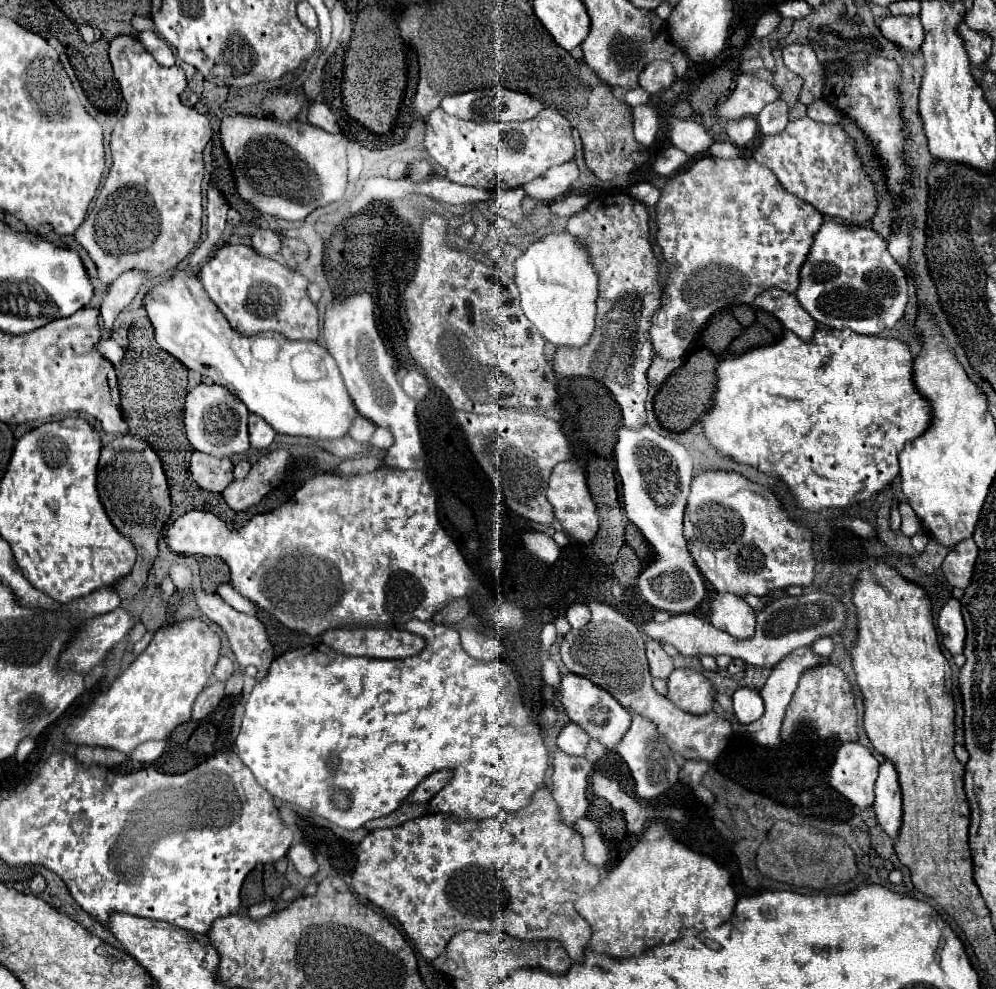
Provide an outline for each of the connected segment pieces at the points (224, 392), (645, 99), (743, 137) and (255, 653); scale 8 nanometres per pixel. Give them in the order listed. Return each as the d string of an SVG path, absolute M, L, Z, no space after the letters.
M199 384L197 388L193 388L185 396L183 414L185 414L187 438L197 452L223 458L223 452L227 452L227 446L235 446L235 440L249 440L249 434L247 434L249 410L227 388L221 388L217 384L211 384L211 386Z
M641 87L628 91L625 96L625 102L629 106L638 106L649 103L649 101L650 95Z
M737 120L737 122L727 122L727 140L745 146L755 138L757 132L757 122L755 120Z
M195 590L195 592L197 592L197 604L199 604L201 612L203 612L211 622L219 624L219 626L225 630L225 634L227 634L227 638L229 638L229 644L231 644L231 650L233 650L233 654L235 654L239 666L241 666L241 668L245 668L245 666L249 666L249 664L257 666L257 678L255 678L255 682L263 680L265 674L267 674L267 670L269 670L269 664L273 662L273 646L271 646L269 636L267 636L267 632L265 632L265 626L259 622L259 618L257 618L257 616L251 616L251 614L245 614L245 612L233 610L233 608L231 608L229 604L225 604L217 594L207 594L207 592L203 592L203 590Z

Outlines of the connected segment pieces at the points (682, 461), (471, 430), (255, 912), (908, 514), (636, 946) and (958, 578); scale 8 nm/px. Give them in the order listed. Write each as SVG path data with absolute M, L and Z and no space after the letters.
M649 426L639 432L621 428L615 458L623 484L623 508L653 552L637 578L637 590L653 608L681 614L683 606L687 606L687 594L695 594L695 580L703 580L683 536L683 510L693 478L693 460L677 440Z
M499 408L495 414L475 414L475 412L455 412L457 428L483 468L499 484L507 506L519 516L537 522L551 524L555 520L553 508L545 498L549 474L555 464L571 460L571 448L563 434L559 422L545 418L543 414Z
M263 902L263 904L249 906L249 908L247 908L247 916L251 916L253 920L263 920L265 916L269 916L269 914L271 914L273 906L275 906L273 902Z
M902 502L898 510L901 514L900 530L908 537L914 536L921 529L921 523L918 518L915 518L913 508L907 502Z
M653 822L643 838L631 848L631 852L589 892L585 892L577 902L575 910L589 922L593 936L589 948L611 958L633 958L651 946L671 942L693 924L693 934L707 928L715 928L727 922L735 910L737 896L731 888L731 878L725 868L705 854L697 854L675 840L675 834L663 824Z
M969 538L961 544L957 544L947 558L943 560L943 574L949 580L949 584L957 586L957 588L967 588L973 576L973 568L975 568L975 560L977 560L977 544Z

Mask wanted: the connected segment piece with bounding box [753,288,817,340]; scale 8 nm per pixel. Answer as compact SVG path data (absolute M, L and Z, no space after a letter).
M771 288L771 290L763 292L761 296L757 296L753 304L757 308L767 310L773 316L777 316L783 322L783 326L787 330L795 332L801 340L811 340L817 330L817 322L801 308L797 298L785 290Z

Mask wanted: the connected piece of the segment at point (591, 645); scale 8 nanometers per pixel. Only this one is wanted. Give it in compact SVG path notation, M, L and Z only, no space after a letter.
M591 602L589 610L589 624L585 624L581 630L567 632L561 642L563 664L571 672L581 674L593 680L597 686L609 690L609 694L615 696L621 706L633 708L635 712L641 712L645 718L653 720L661 738L673 752L681 754L685 760L705 760L713 764L731 736L731 724L713 712L701 716L687 714L671 704L665 696L657 694L651 686L651 674L645 658L645 640L639 628L627 616L619 614L607 604Z

